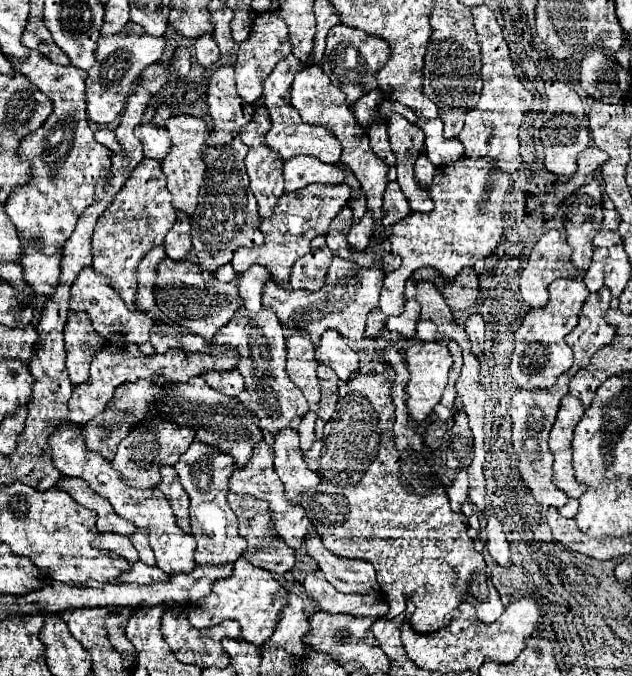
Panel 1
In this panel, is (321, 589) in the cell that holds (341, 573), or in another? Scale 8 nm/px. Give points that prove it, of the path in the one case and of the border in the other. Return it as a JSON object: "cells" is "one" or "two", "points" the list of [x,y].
{"cells":"two","points":[[317,574],[333,584],[339,592],[370,595],[379,595],[381,592]]}

